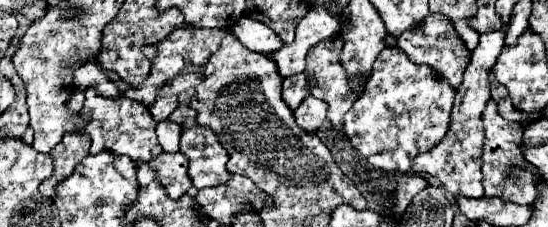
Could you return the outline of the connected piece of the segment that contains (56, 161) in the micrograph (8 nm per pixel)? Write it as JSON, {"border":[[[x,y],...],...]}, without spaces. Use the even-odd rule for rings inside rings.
{"border":[[[76,132],[64,134],[62,142],[54,146],[54,150],[50,150],[54,172],[48,180],[40,184],[40,192],[48,198],[54,196],[56,194],[54,186],[72,174],[74,166],[88,156],[88,148],[90,148],[90,140],[86,136],[78,136]]]}

